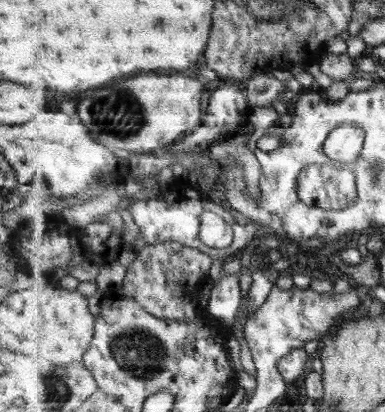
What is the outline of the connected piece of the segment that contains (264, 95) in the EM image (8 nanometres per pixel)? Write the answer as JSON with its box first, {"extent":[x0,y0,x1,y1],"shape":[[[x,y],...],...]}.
{"extent":[246,73,287,108],"shape":[[[258,73],[246,80],[246,93],[251,108],[266,108],[277,100],[287,88],[287,84],[277,80],[273,75]]]}

